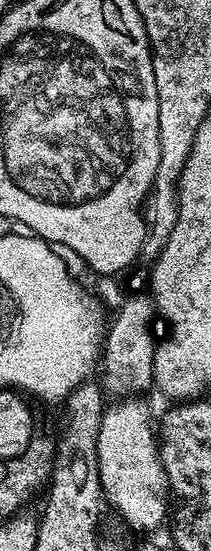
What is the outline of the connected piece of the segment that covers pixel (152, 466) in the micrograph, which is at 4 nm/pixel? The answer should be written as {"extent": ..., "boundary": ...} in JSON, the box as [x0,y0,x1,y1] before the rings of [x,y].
{"extent":[96,397,169,531],"boundary":[[[125,397],[121,401],[113,406],[111,404],[104,410],[103,416],[100,421],[99,431],[98,431],[98,441],[96,443],[96,459],[98,461],[98,471],[99,471],[99,484],[103,490],[104,498],[106,502],[111,506],[111,504],[125,517],[126,521],[139,531],[151,531],[157,528],[163,521],[166,513],[168,516],[169,507],[167,511],[167,495],[169,496],[169,488],[167,485],[167,474],[164,471],[164,465],[159,457],[158,451],[158,438],[155,432],[155,427],[151,425],[151,415],[149,413],[148,407],[141,401],[141,399],[135,397]]]}

